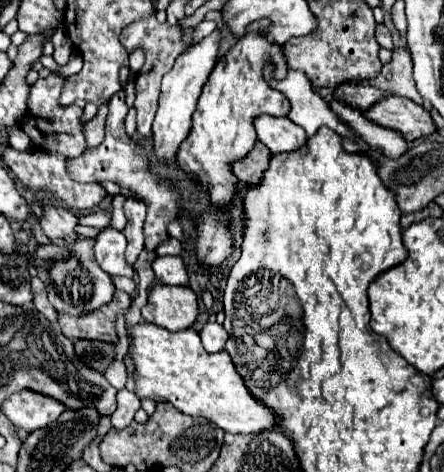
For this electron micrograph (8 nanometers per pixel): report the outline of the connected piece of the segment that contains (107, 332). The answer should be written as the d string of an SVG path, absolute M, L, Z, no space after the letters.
M116 291L112 301L106 307L100 307L96 311L90 311L88 315L72 317L58 313L56 323L60 325L62 333L70 339L90 339L90 341L106 341L114 343L116 331L114 331L114 321L118 313L126 313L130 307L130 295L124 291Z

